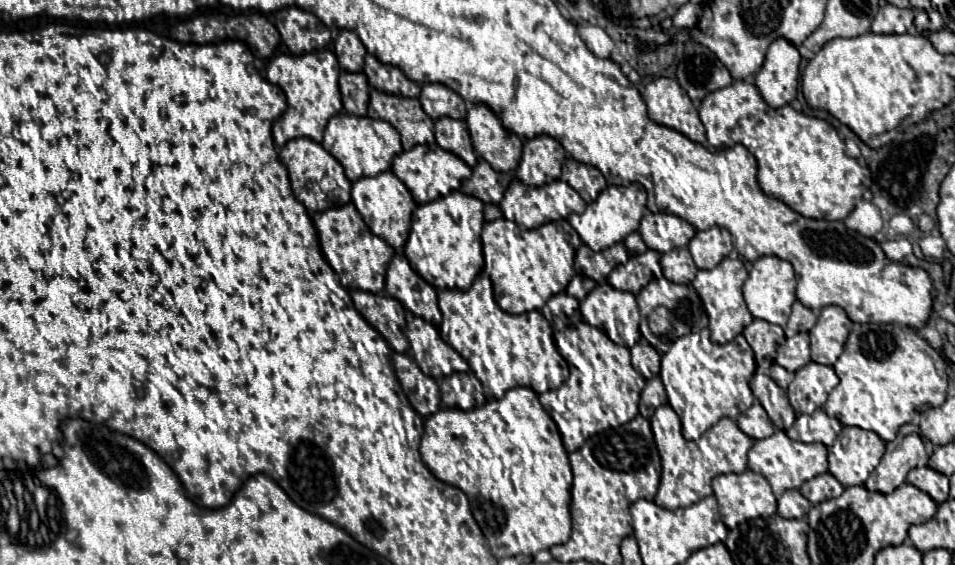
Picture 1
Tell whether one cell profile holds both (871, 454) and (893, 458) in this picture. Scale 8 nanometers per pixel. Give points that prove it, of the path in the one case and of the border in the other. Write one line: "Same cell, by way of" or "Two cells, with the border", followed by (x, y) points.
Two cells, with the border (865, 485), (865, 482), (867, 481), (868, 477), (879, 465), (879, 462), (881, 461), (881, 458), (883, 457), (883, 454), (886, 450), (886, 443)

